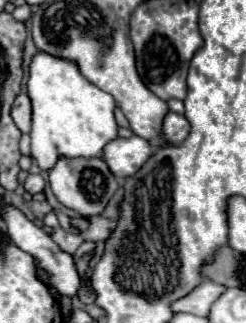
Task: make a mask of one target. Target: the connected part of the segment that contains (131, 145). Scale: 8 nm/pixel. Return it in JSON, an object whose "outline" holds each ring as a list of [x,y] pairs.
{"outline":[[[131,136],[127,140],[117,138],[109,142],[103,150],[103,160],[111,168],[111,172],[117,178],[129,178],[129,174],[135,174],[141,170],[141,166],[151,158],[153,148],[147,140],[139,136]]]}

